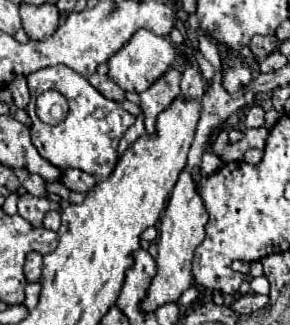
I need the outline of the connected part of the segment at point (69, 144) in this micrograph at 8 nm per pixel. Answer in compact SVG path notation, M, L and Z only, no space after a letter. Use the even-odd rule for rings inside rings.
M57 64L49 66L43 70L37 70L27 76L29 80L29 92L31 92L31 102L27 104L25 112L31 118L31 142L37 148L37 152L51 162L57 168L77 168L87 174L93 174L97 180L105 180L115 164L117 164L117 146L127 128L135 122L135 116L131 116L127 110L121 108L119 102L105 98L99 94L85 76L73 72L71 68ZM47 90L57 90L61 92L67 102L69 102L69 114L63 122L49 126L41 122L35 114L35 100Z

